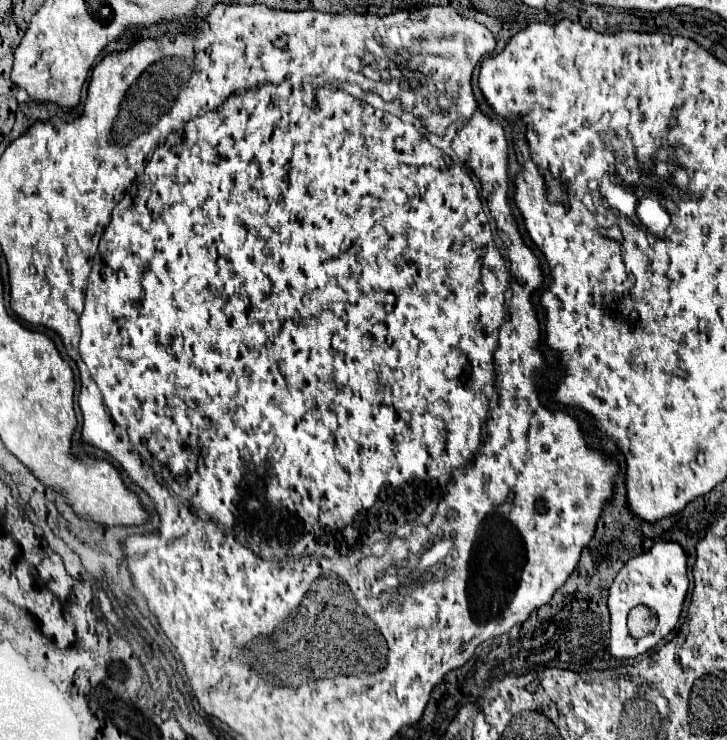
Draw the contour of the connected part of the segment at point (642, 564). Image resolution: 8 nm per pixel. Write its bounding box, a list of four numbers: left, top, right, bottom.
[608,541,688,659]

